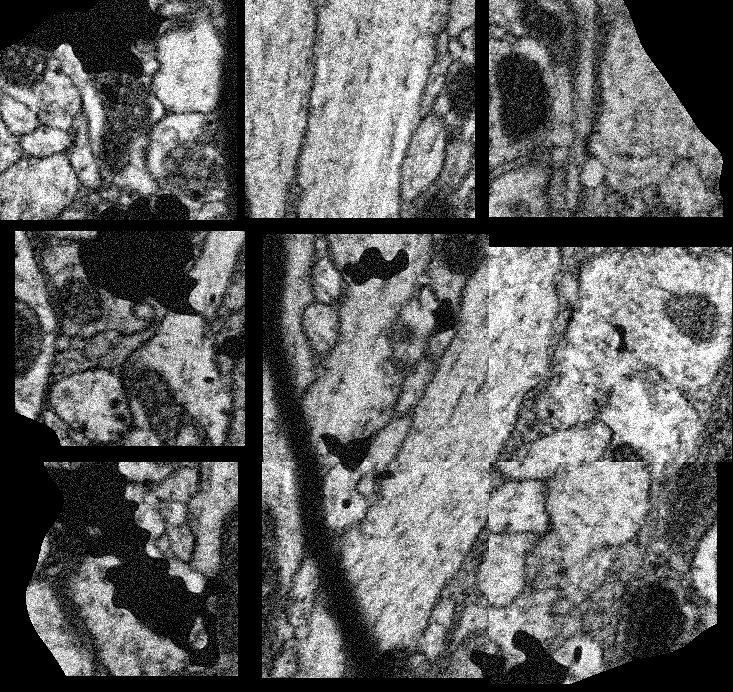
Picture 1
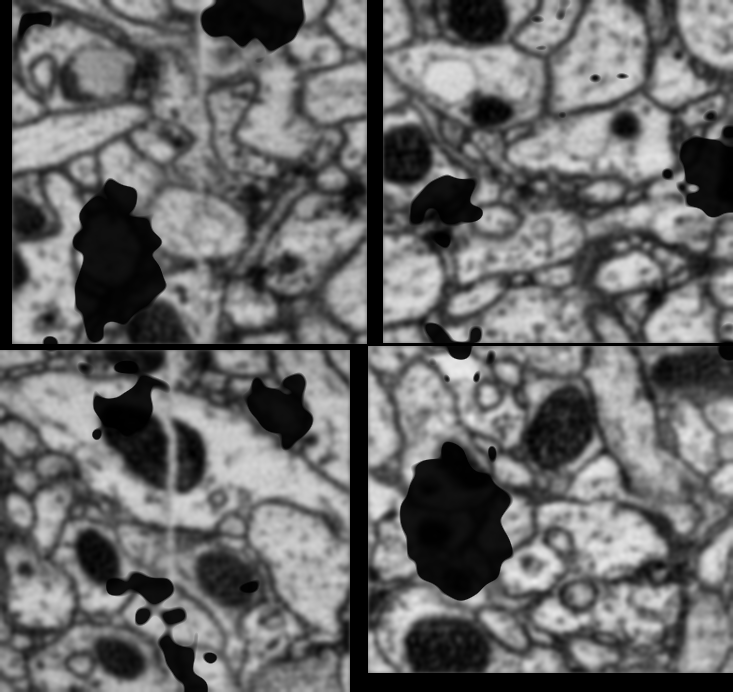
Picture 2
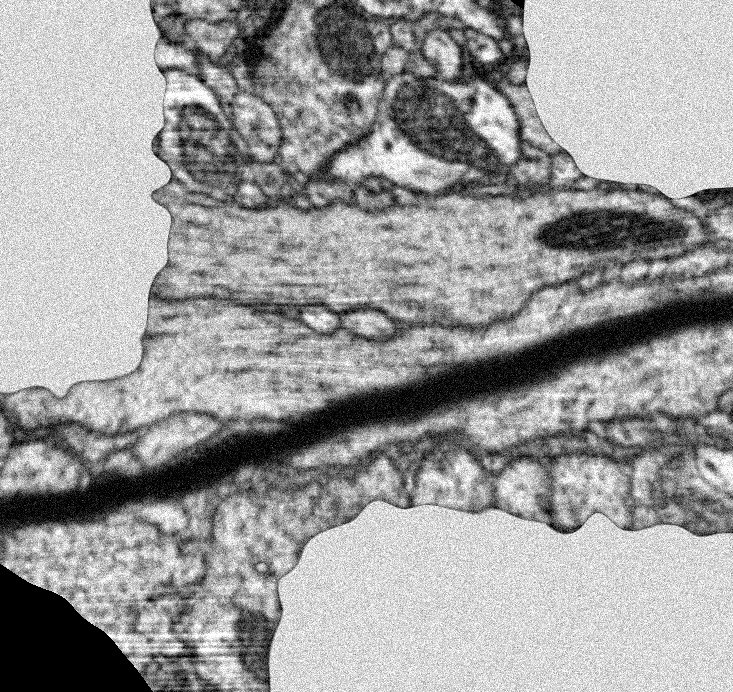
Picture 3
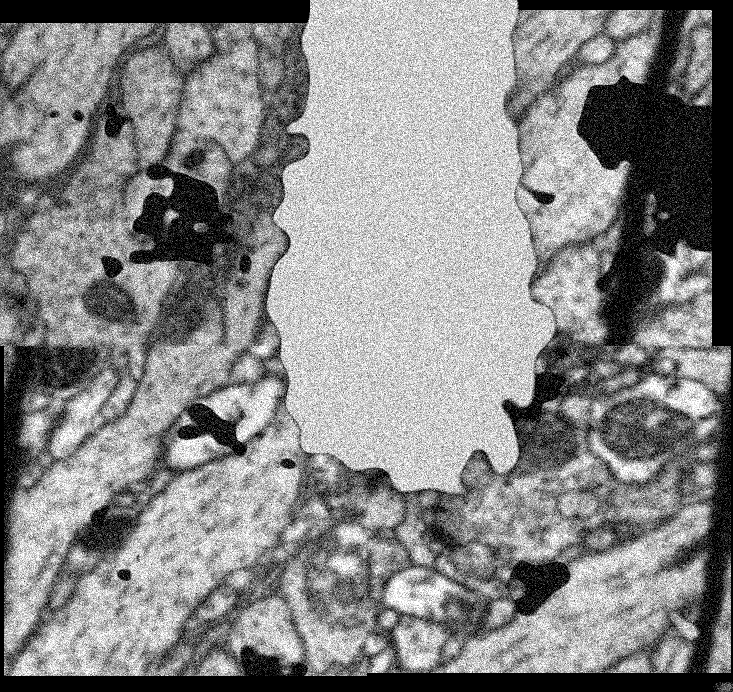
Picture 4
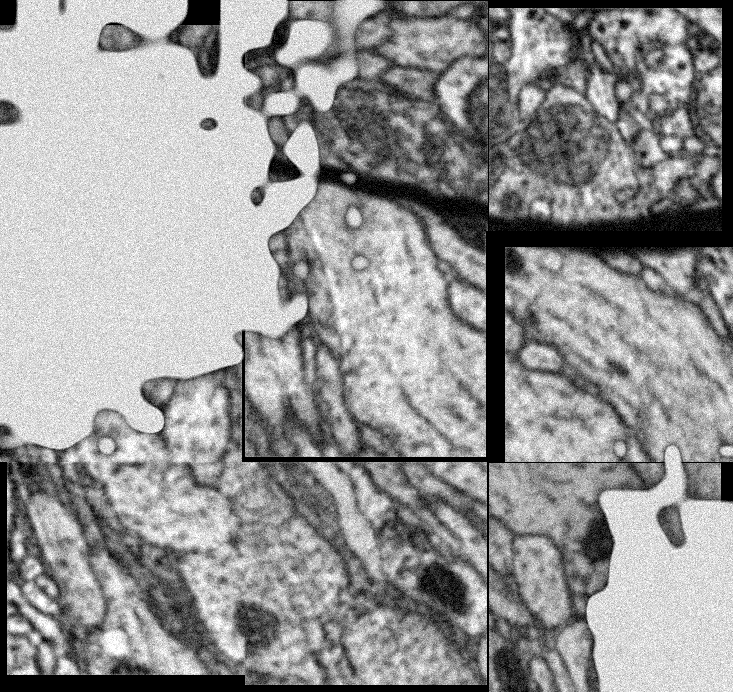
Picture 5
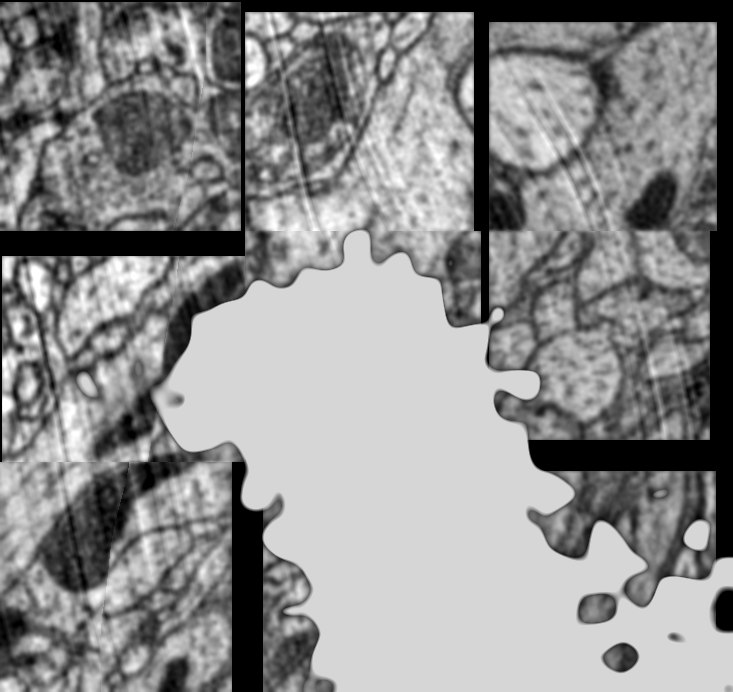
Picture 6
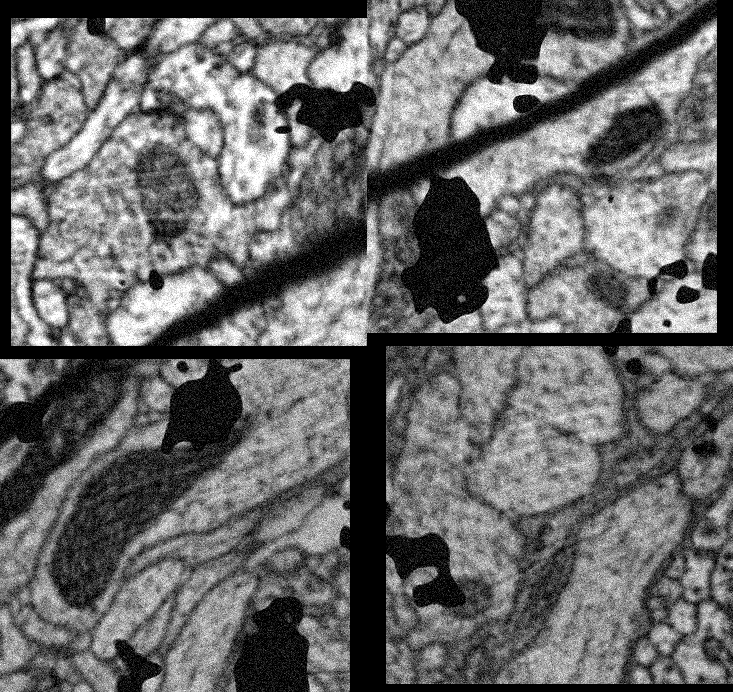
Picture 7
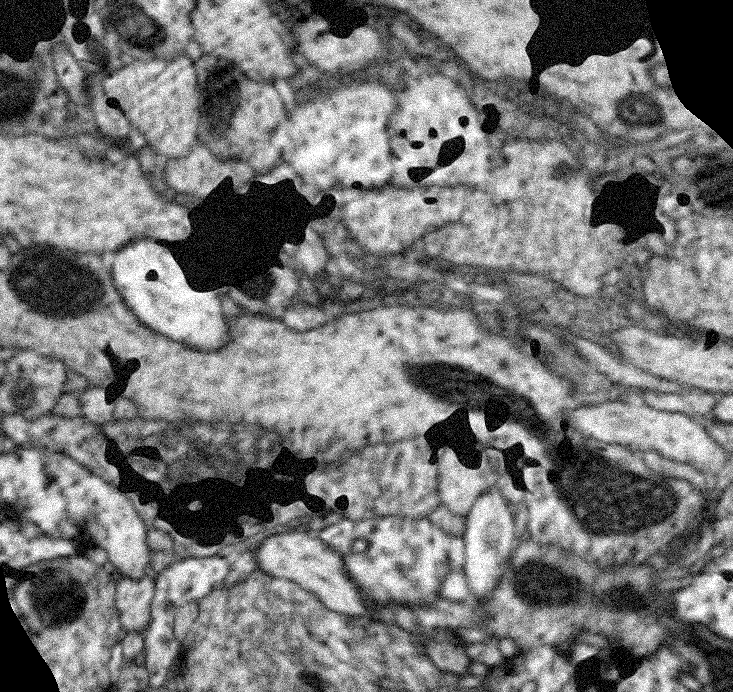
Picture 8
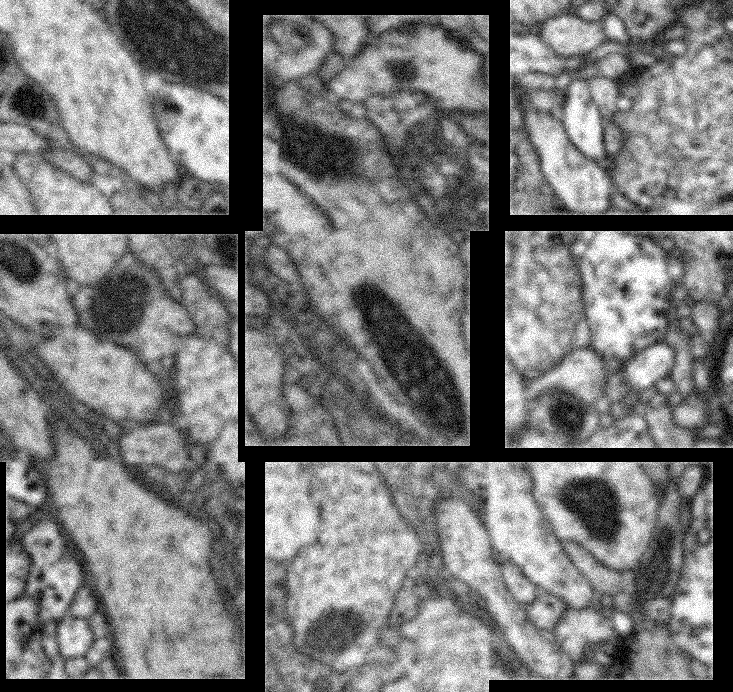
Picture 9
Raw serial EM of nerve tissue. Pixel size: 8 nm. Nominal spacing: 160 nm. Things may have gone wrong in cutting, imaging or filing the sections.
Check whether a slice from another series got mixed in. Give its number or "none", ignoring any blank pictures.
2

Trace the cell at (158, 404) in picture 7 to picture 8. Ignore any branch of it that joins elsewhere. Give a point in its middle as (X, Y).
(489, 542)

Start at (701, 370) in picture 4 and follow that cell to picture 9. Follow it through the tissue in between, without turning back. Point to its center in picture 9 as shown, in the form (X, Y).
(564, 34)

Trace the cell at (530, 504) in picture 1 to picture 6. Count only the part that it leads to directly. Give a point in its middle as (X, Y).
(555, 308)

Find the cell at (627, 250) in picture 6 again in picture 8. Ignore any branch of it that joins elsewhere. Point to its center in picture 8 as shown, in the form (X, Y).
(200, 173)

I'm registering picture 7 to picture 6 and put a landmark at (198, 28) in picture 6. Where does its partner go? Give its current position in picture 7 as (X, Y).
(233, 55)

